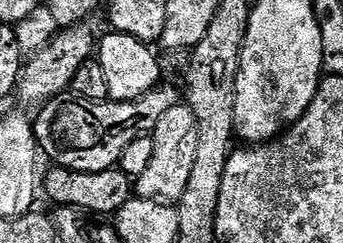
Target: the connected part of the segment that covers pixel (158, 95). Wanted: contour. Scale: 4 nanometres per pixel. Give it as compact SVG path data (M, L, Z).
M158 86L157 90L147 93L136 103L114 103L106 101L104 103L92 103L86 99L80 99L78 95L66 93L57 95L52 101L45 104L36 112L35 122L33 123L33 135L37 138L37 146L40 154L45 155L50 160L50 164L58 167L66 167L72 171L90 171L99 173L116 168L121 161L121 154L135 141L140 135L149 135L159 125L159 120L175 109L183 99L182 92L173 87Z

